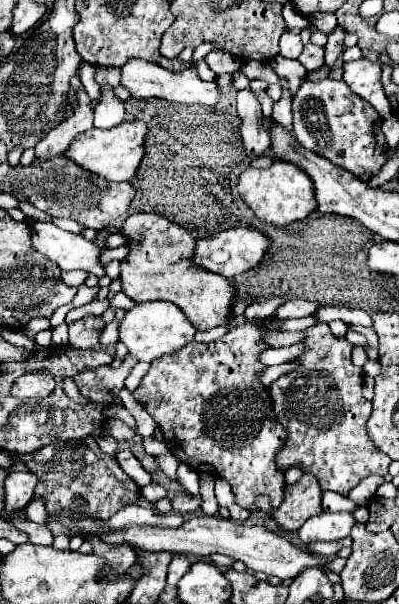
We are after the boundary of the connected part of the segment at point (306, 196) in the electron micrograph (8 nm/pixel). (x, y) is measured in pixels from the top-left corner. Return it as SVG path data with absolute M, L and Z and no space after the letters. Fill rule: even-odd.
M275 161L269 169L247 167L239 177L237 193L245 201L245 205L255 213L257 219L275 227L287 227L295 221L301 221L317 207L311 179L301 169L281 161Z

